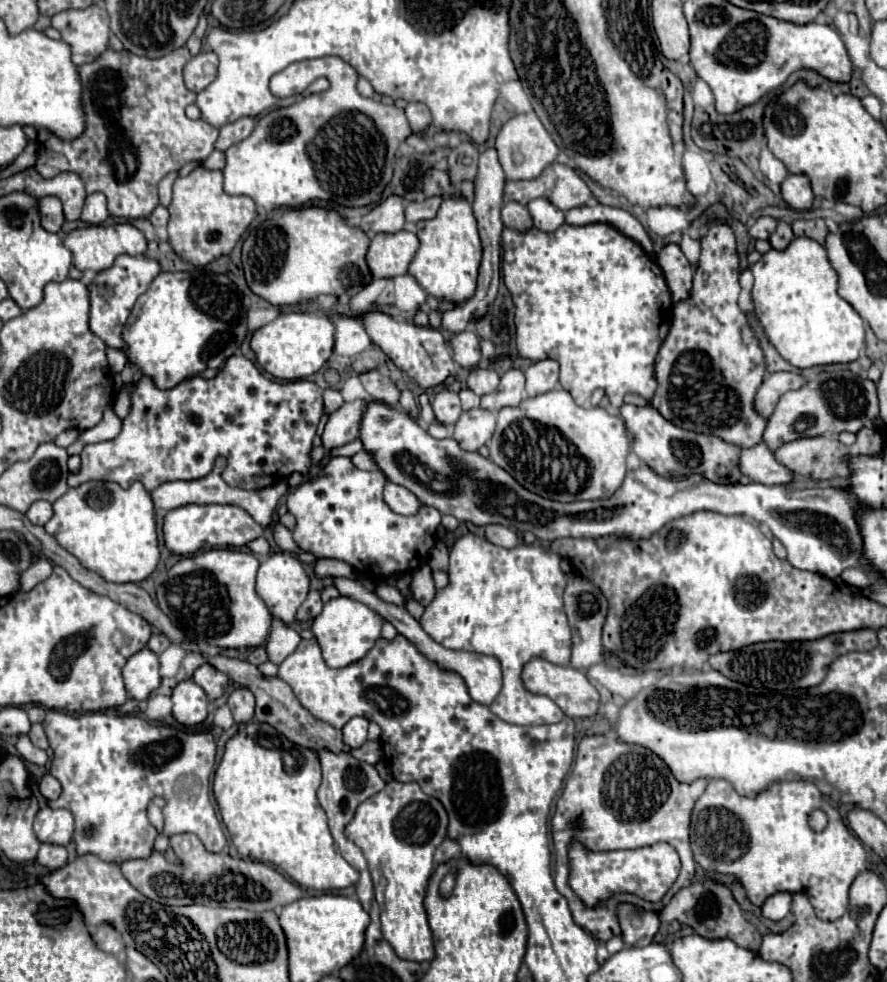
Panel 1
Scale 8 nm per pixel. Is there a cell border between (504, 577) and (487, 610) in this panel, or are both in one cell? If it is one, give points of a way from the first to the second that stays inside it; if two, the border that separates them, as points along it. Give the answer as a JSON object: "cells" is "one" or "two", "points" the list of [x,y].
{"cells":"one","points":[[482,610]]}

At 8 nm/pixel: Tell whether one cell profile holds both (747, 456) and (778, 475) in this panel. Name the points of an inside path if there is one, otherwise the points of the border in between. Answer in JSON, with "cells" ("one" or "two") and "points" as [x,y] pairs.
{"cells":"one","points":[[769,479]]}

